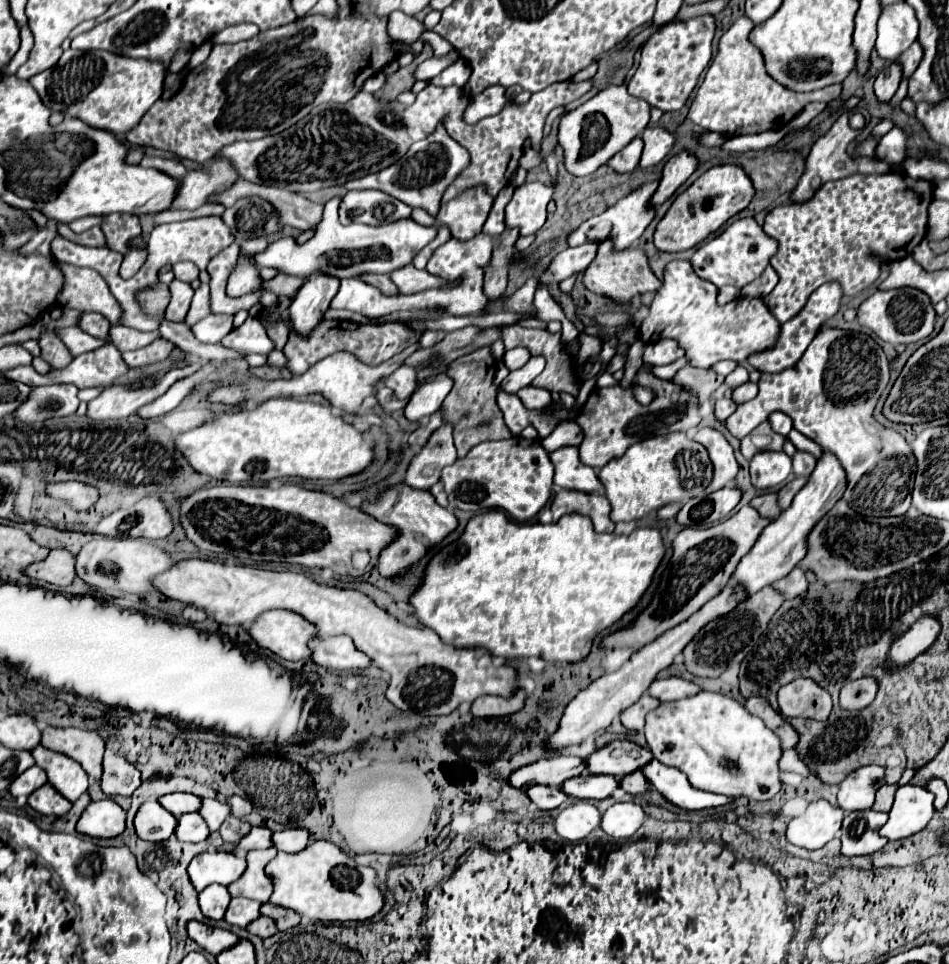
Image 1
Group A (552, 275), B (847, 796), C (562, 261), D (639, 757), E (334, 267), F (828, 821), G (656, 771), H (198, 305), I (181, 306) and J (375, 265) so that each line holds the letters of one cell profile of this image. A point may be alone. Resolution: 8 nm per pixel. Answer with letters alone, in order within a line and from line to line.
A C
B
D
E J
F
G
H
I

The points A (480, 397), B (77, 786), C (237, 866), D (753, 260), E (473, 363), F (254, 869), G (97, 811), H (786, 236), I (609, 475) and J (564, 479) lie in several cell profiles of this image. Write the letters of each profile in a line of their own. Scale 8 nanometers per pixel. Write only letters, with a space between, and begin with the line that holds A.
A E
B
C
D
F
G
H
I
J

